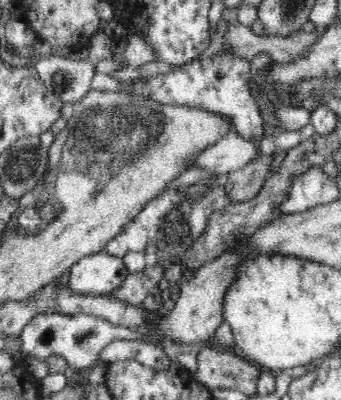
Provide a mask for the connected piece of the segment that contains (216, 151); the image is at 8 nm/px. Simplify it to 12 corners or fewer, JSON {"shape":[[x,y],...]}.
{"shape":[[231,130],[188,167],[224,177],[256,159],[259,147]]}

